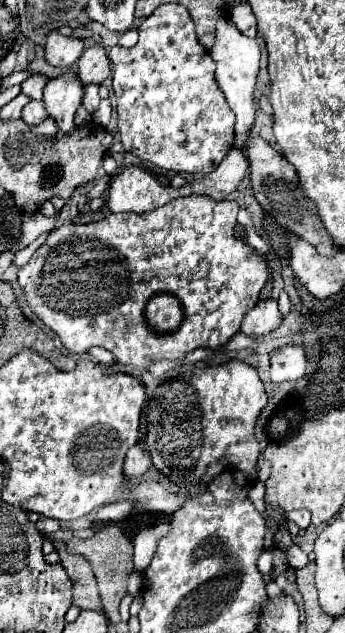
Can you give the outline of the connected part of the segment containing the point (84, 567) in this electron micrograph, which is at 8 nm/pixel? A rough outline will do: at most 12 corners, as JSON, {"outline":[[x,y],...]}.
{"outline":[[53,539],[73,581],[73,605],[99,609],[95,575],[83,555]]}

